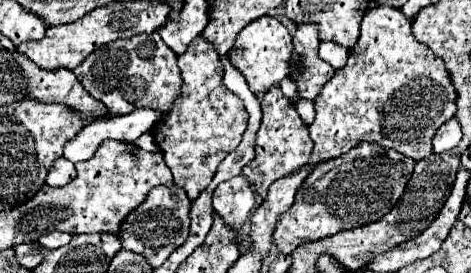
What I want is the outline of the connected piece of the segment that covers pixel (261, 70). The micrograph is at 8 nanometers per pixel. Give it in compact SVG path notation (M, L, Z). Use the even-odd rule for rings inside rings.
M264 16L244 26L236 38L234 48L228 52L230 64L244 76L248 88L256 96L264 96L268 88L272 88L272 84L278 84L288 76L290 56L292 56L292 36L288 34L286 26L272 16Z

